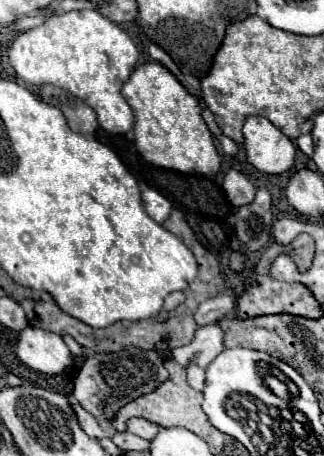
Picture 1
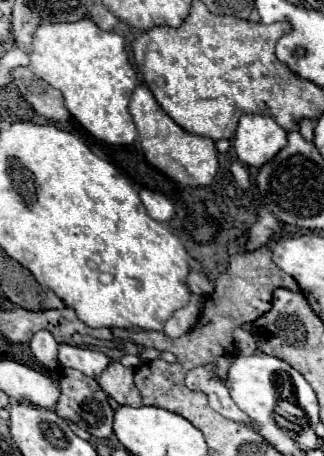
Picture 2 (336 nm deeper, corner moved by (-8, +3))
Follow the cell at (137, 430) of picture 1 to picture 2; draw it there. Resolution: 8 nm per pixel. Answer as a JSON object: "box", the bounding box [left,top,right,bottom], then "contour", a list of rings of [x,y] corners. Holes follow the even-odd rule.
{"box":[98,362,142,408],"contour":[[[110,362],[108,368],[100,374],[98,384],[122,406],[138,408],[142,404],[140,392],[134,386],[134,370],[122,366],[120,362]]]}

